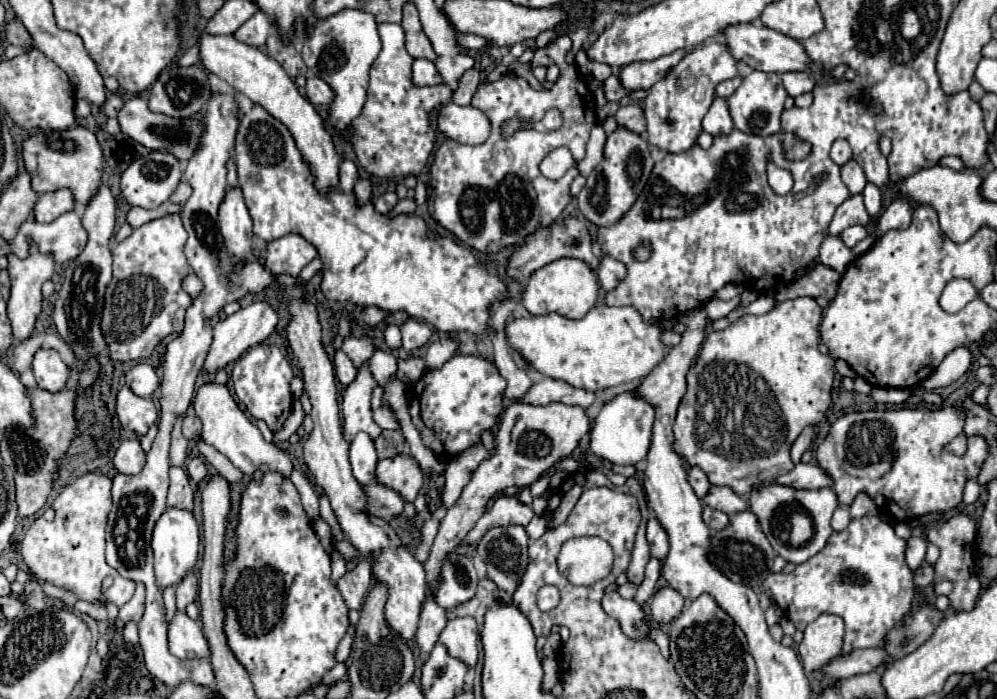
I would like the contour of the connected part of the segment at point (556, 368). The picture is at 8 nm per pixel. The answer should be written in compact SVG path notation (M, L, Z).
M596 306L582 320L570 320L560 314L512 318L506 322L504 330L506 330L508 348L516 356L520 356L532 370L536 370L548 378L562 380L574 388L584 388L584 390L592 390L592 392L598 392L604 388L614 388L624 382L640 380L646 374L650 374L652 368L664 358L664 346L660 342L660 328L644 322L632 306L622 306L622 308Z

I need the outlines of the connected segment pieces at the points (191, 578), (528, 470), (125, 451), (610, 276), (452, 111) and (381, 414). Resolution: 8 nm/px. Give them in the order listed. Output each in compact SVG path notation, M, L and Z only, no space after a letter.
M188 574L178 586L176 586L176 604L180 612L186 612L186 606L190 602L196 602L198 598L198 578L194 574Z
M514 402L512 406L508 406L504 410L502 426L498 428L498 434L496 434L496 440L498 440L496 454L478 466L470 484L464 488L462 496L458 498L458 502L442 518L438 534L430 548L430 556L424 562L426 598L422 604L420 624L418 624L418 632L416 632L416 642L422 652L430 654L430 650L434 648L434 644L440 638L440 632L446 626L446 610L440 608L436 604L436 600L432 600L432 592L436 592L436 588L440 586L440 584L436 584L436 580L440 580L440 564L444 564L444 556L448 556L450 552L454 552L458 548L462 538L474 528L474 524L482 516L482 508L486 506L486 502L496 492L500 492L502 488L512 486L512 484L520 486L520 488L530 486L546 470L550 470L556 462L568 458L576 450L580 438L584 434L588 434L588 430L590 430L590 420L580 406L566 406L562 402L552 402L546 406Z
M126 440L118 446L114 454L114 466L122 474L136 474L140 468L144 468L146 452L142 450L138 440Z
M602 256L600 260L600 268L598 268L598 280L600 286L608 292L612 288L616 288L616 284L626 276L626 268L624 264L620 264L618 260L612 260L610 256Z
M446 104L440 110L438 116L438 128L452 140L460 144L478 146L484 144L490 136L490 124L488 116L472 106L458 106L458 104Z
M378 408L374 412L374 422L382 428L382 430L396 430L398 428L398 422L396 422L396 416L392 410L388 408Z

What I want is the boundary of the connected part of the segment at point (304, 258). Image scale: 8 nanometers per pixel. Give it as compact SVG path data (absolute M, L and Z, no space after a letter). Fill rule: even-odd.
M288 234L268 244L266 268L272 274L298 276L302 268L318 256L316 248L304 240L300 234Z

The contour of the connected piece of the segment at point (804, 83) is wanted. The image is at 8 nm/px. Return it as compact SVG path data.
M786 72L782 74L782 82L784 82L784 88L786 92L796 98L800 94L806 94L806 92L812 92L814 84L816 84L816 78L808 72Z

